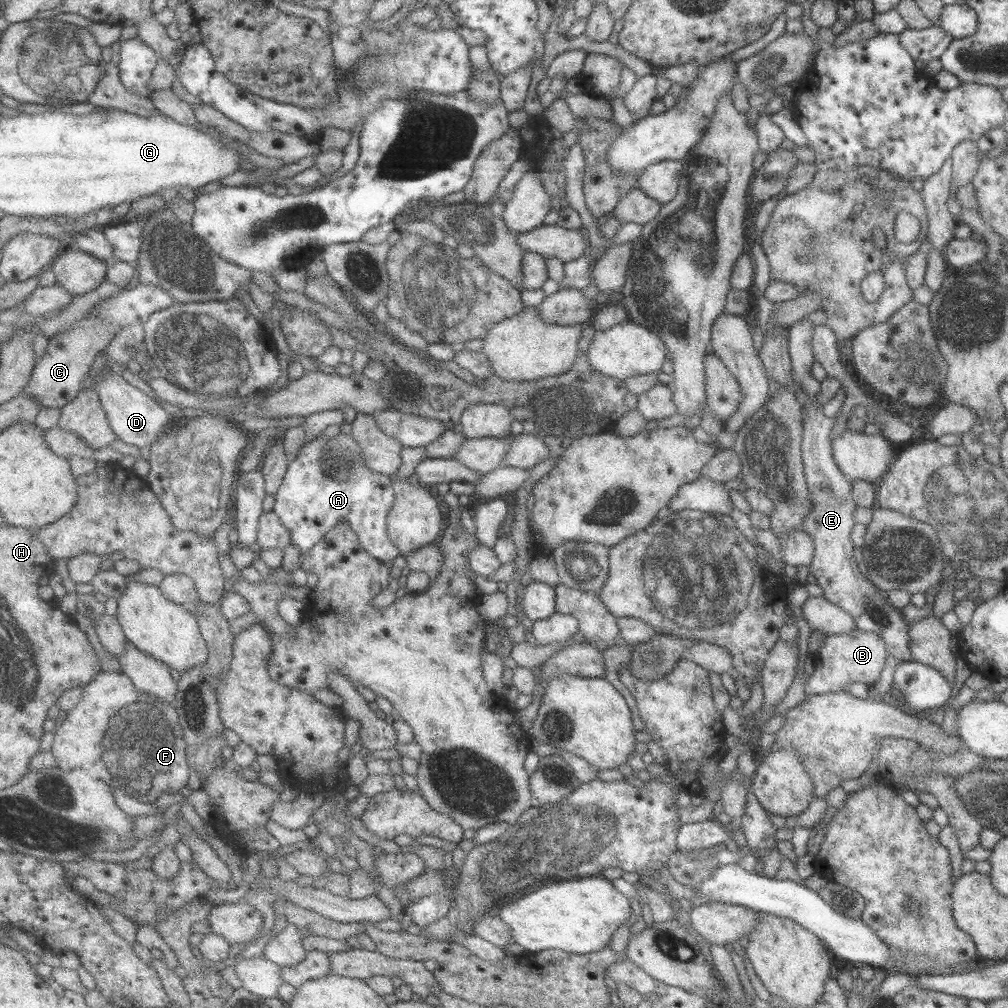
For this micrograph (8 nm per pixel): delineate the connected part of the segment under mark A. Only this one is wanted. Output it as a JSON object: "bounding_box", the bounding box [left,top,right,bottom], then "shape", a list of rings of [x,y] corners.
{"bounding_box":[273,432,401,563],"shape":[[[340,432],[334,437],[326,437],[321,434],[300,448],[297,456],[291,459],[283,484],[275,495],[273,510],[292,532],[292,542],[303,553],[315,547],[337,523],[347,522],[359,535],[360,543],[370,555],[384,563],[391,563],[393,558],[401,555],[400,548],[393,542],[388,533],[388,514],[395,503],[396,488],[393,478],[375,472],[366,463],[359,441],[352,433]]]}

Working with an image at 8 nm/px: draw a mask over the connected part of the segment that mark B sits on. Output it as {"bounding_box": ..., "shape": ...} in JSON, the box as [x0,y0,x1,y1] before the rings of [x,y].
{"bounding_box":[804,629,887,695],"shape":[[[855,629],[847,634],[827,635],[823,646],[814,654],[813,672],[804,682],[804,691],[807,695],[820,695],[843,691],[844,685],[849,682],[875,683],[887,656],[887,648],[877,634]]]}

